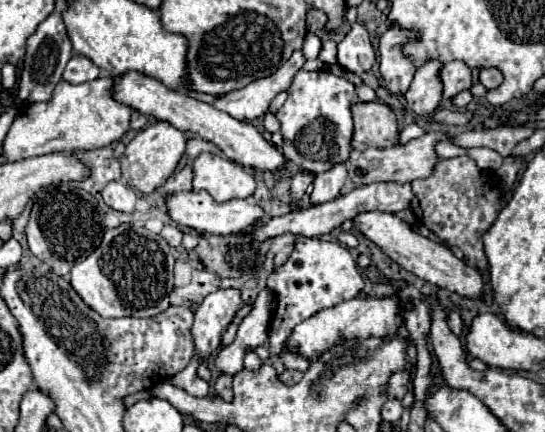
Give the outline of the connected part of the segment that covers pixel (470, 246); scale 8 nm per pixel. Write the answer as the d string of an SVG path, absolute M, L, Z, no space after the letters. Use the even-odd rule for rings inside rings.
M466 155L456 159L442 159L430 177L412 181L412 191L414 199L410 207L418 223L428 227L444 245L458 247L470 267L478 269L482 275L488 275L482 235L496 221L506 201L506 193L496 175L478 169L474 159Z

